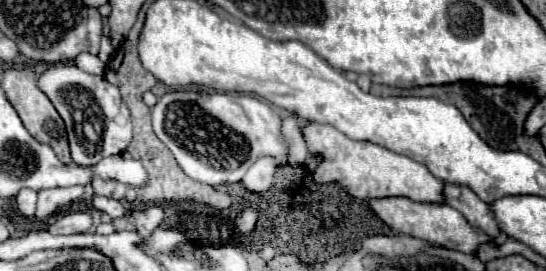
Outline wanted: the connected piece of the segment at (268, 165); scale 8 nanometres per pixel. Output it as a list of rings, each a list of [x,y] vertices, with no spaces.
[[[262,156],[260,160],[256,160],[250,170],[244,176],[244,186],[250,192],[266,192],[272,186],[274,180],[274,172],[276,172],[276,162],[270,156]]]

